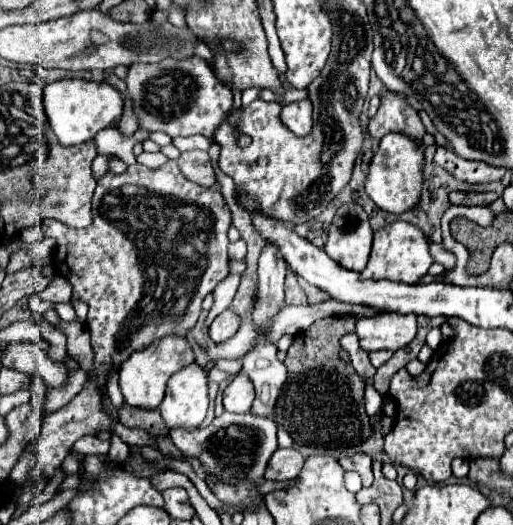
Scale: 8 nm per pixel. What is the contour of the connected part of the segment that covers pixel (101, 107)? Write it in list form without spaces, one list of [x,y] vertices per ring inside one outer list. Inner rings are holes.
[[[65,78],[45,88],[43,106],[59,142],[65,146],[73,146],[73,144],[83,144],[93,140],[97,132],[109,128],[115,120],[119,120],[123,114],[123,96],[117,88],[113,88],[107,82]]]

